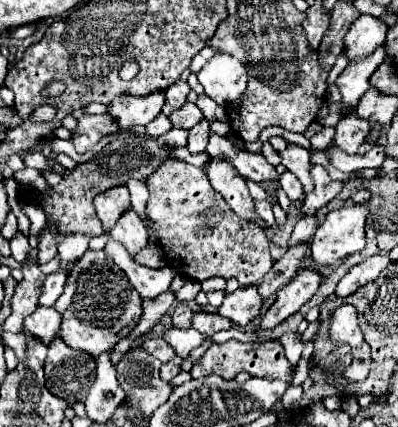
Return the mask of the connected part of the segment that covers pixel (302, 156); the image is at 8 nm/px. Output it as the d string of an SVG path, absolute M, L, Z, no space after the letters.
M273 136L271 146L281 152L283 166L291 170L299 182L303 184L303 194L309 194L313 190L313 178L311 178L311 152L297 146L297 144L287 144L283 138Z

